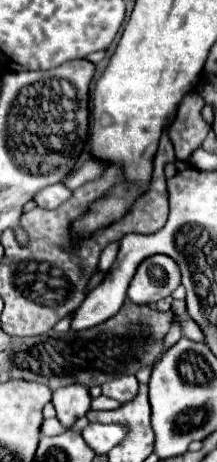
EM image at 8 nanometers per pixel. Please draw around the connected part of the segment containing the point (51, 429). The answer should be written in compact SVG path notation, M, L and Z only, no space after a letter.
M46 418L44 420L44 426L40 428L40 432L44 434L44 436L56 436L56 434L60 434L60 432L64 432L66 428L56 420L56 418Z

